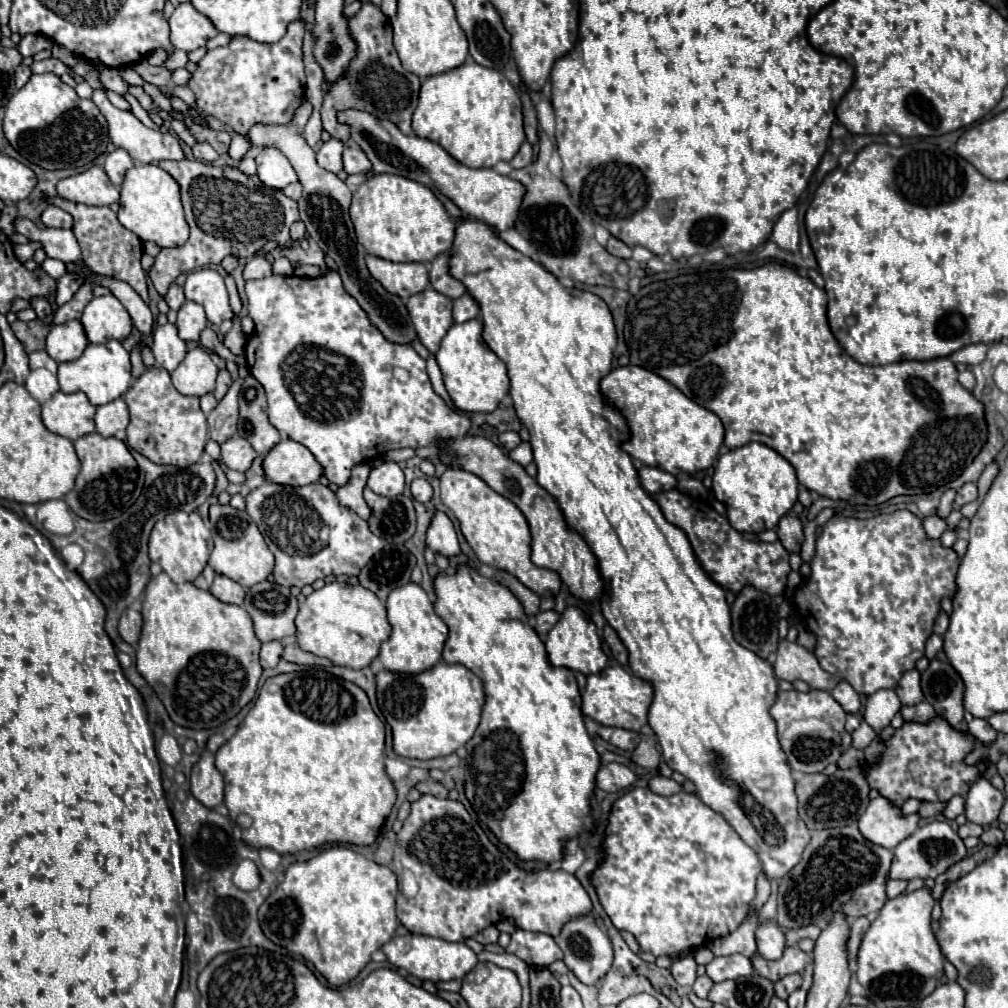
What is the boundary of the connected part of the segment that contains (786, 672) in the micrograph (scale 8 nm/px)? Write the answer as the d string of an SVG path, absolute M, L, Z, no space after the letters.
M782 640L776 652L776 664L774 664L774 674L780 680L804 680L806 684L810 684L816 690L832 690L838 682L832 682L832 674L828 674L826 670L822 670L822 666L818 664L816 656L812 652L808 652L804 646L796 644L796 642L788 642Z

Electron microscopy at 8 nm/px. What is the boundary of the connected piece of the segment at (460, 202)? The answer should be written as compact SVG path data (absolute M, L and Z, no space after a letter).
M346 110L344 114L340 114L340 122L346 122L352 126L352 140L364 150L364 154L372 162L374 172L378 174L388 172L388 174L404 176L428 188L436 188L444 196L448 196L466 216L486 222L500 232L514 228L520 204L526 194L524 184L508 176L500 176L492 168L472 170L456 162L436 142L418 138L418 136L404 136L396 126L392 126L392 122L372 118L370 114L364 114L358 110Z

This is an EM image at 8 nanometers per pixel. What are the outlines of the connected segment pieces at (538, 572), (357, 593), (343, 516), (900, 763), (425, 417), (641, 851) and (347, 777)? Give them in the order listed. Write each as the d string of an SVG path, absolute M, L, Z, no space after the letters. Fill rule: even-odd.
M448 468L440 476L442 504L448 506L460 522L460 530L478 556L480 562L500 568L516 576L524 586L528 586L538 596L556 596L562 582L552 570L538 568L530 562L530 530L524 514L504 496L494 492L484 480L466 470Z
M330 582L320 590L314 590L296 616L296 638L302 650L332 660L346 668L366 668L380 650L380 644L390 638L390 622L386 618L386 606L360 584Z
M262 484L260 488L252 490L246 496L246 512L248 516L258 524L268 548L276 556L276 568L274 568L274 580L280 586L306 586L314 580L324 580L326 576L358 576L360 570L366 566L366 562L384 548L384 540L376 538L370 530L366 520L352 514L346 506L340 506L334 492L328 486L322 484L308 484L300 488L292 486L280 486L280 484Z
M936 716L928 722L904 722L890 740L884 742L884 752L876 762L866 766L866 780L870 788L876 788L896 808L910 798L920 802L948 802L952 796L966 796L968 788L988 768L978 760L968 766L964 758L974 750L978 740L970 732L962 732L948 724L944 716Z
M328 272L326 276L320 278L298 278L298 276L268 276L262 280L248 280L246 282L246 296L248 296L248 316L254 320L254 332L248 336L246 344L254 344L254 358L248 356L248 370L250 374L264 386L266 390L266 398L268 398L268 418L272 422L272 426L276 430L280 430L282 434L286 434L290 440L306 446L312 456L320 462L324 476L336 484L342 486L344 482L348 482L348 470L354 464L360 462L370 462L376 458L382 458L388 450L396 450L396 448L422 448L432 444L438 438L456 438L456 436L464 436L470 428L470 420L464 414L454 412L432 388L428 372L426 372L426 360L418 356L418 352L410 346L410 344L396 344L396 342L388 342L382 332L370 322L368 314L360 308L360 304L356 302L356 298L352 298L344 286L342 286L342 278L338 272ZM400 366L408 378L406 380L398 380L394 374L394 368Z
M634 788L630 792L626 792L622 798L618 798L612 804L612 810L608 814L608 824L606 824L606 838L602 844L602 852L604 852L604 860L598 864L598 868L592 874L592 886L600 898L602 908L606 910L608 918L612 920L616 930L626 930L630 934L634 934L636 942L640 944L642 952L652 952L656 958L658 956L682 956L688 950L694 950L698 946L702 946L704 942L722 938L732 934L746 918L750 912L750 904L756 898L756 876L762 870L762 862L758 858L758 854L736 834L736 830L724 820L722 814L718 814L716 810L712 810L710 806L706 806L696 794L672 794L672 796L660 796L656 792L652 792L650 788Z
M318 666L268 678L264 682L254 706L250 708L244 722L240 724L238 732L216 752L216 768L224 776L224 784L226 784L224 804L230 812L230 818L234 820L238 814L244 812L254 820L248 830L242 830L242 840L252 848L272 848L278 854L294 854L294 852L310 850L310 848L316 848L322 844L356 844L356 846L374 844L384 820L388 818L388 814L396 802L396 790L384 770L384 736L386 736L386 726L374 714L366 692L352 682L342 680Z

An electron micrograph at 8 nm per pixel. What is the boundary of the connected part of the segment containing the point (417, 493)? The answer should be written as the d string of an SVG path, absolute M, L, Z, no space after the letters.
M414 478L410 492L412 492L414 500L418 500L418 502L428 502L432 498L432 486L426 478Z

